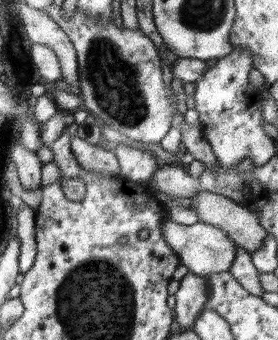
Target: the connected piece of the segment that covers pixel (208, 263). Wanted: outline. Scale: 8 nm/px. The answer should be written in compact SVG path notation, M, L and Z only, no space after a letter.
M168 212L163 216L162 234L171 250L176 252L180 259L180 264L186 266L190 272L201 277L209 274L227 271L236 256L235 242L217 226L196 222L192 226L178 224L171 219Z

